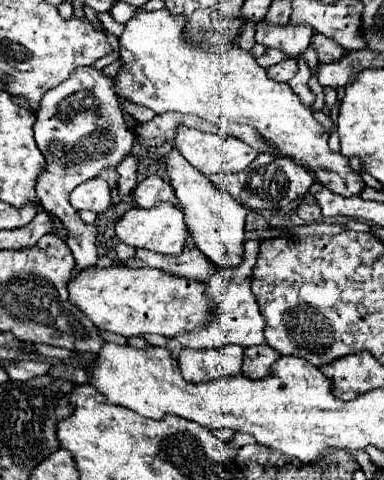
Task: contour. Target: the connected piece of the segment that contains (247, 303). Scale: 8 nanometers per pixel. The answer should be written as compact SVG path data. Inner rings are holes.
M256 240L246 242L242 262L234 268L220 268L208 280L208 296L218 304L216 320L198 332L188 332L188 334L176 336L176 340L182 346L200 350L200 348L218 348L218 346L226 346L226 344L238 344L242 348L264 344L266 322L258 310L256 296L250 290L250 276L252 276L252 266L256 264L256 258L258 258L258 248L260 248L260 242L256 242Z

